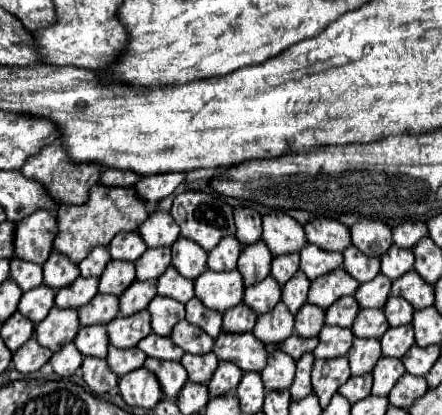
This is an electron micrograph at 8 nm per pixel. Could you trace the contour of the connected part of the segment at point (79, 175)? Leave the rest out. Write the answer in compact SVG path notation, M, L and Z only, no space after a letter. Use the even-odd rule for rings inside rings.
M53 143L49 147L43 147L37 155L33 155L33 159L29 159L23 167L21 173L27 179L39 181L45 191L51 195L51 199L55 199L61 205L83 205L89 197L89 189L99 181L99 173L101 167L93 165L93 163L75 163L71 161L71 157L65 153L65 149L59 143Z

